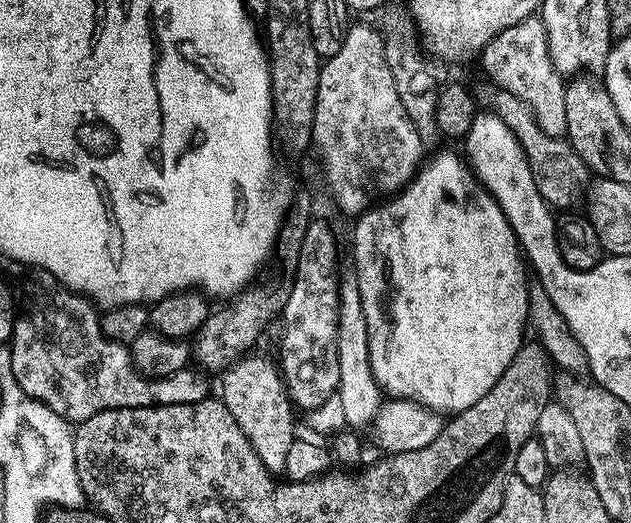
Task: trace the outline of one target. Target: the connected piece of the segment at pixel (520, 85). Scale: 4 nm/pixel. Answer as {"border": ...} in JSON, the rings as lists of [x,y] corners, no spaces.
{"border":[[[540,17],[526,18],[500,31],[484,48],[479,61],[497,85],[495,87],[506,92],[510,97],[528,103],[543,132],[552,136],[566,133],[565,87],[567,84],[564,77],[552,65],[548,52],[548,37]]]}

